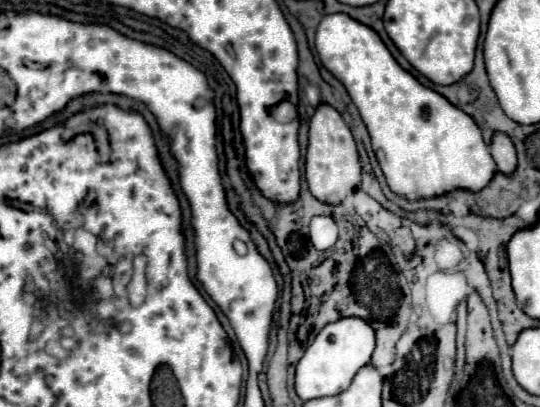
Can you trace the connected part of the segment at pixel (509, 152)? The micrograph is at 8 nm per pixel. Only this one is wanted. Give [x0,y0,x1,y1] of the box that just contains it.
[491,134,517,176]

